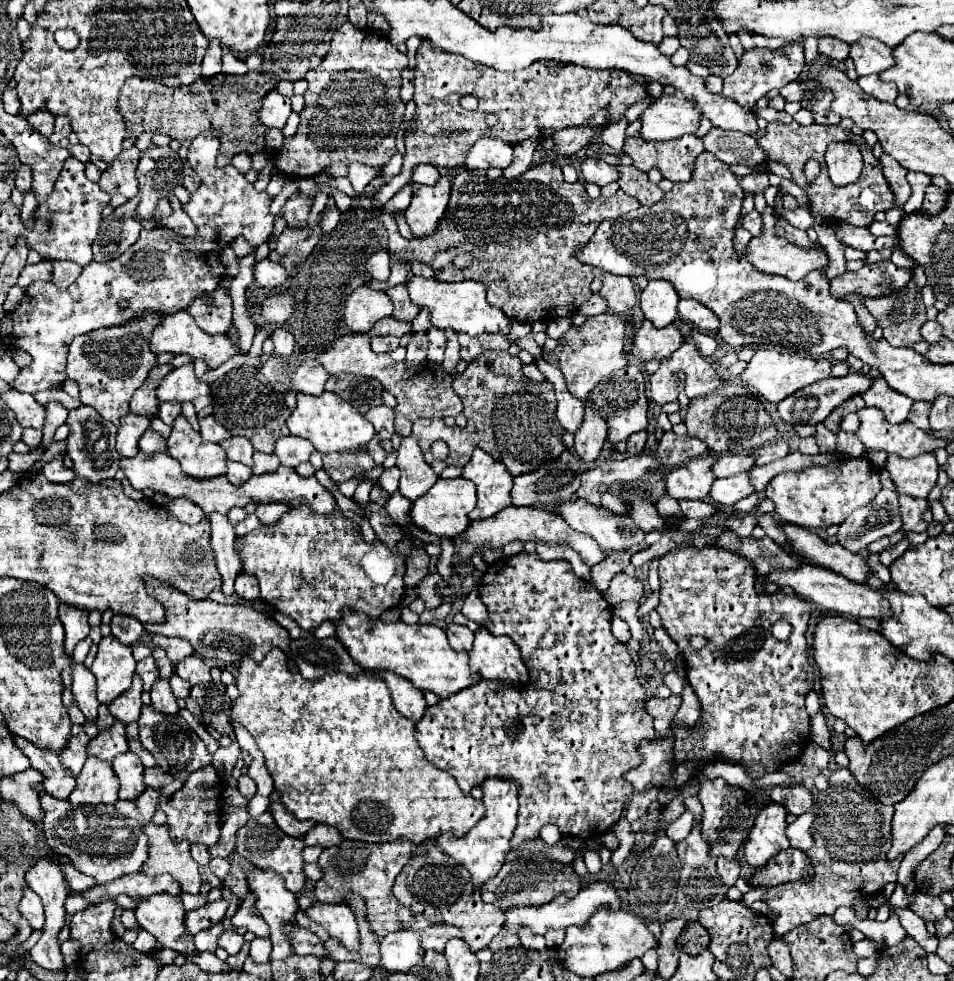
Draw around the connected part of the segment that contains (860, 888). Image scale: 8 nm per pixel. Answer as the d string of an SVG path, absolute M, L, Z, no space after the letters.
M841 768L831 774L829 788L815 794L815 810L815 846L807 854L815 866L817 880L813 880L813 884L789 882L775 888L752 889L742 898L747 907L751 907L755 901L765 900L767 906L779 914L775 918L777 936L783 936L795 926L815 920L817 916L833 914L839 906L851 906L855 898L881 890L885 882L897 882L901 858L885 860L885 852L889 850L889 824L893 806L885 806L869 796L869 792L857 784L849 770Z

